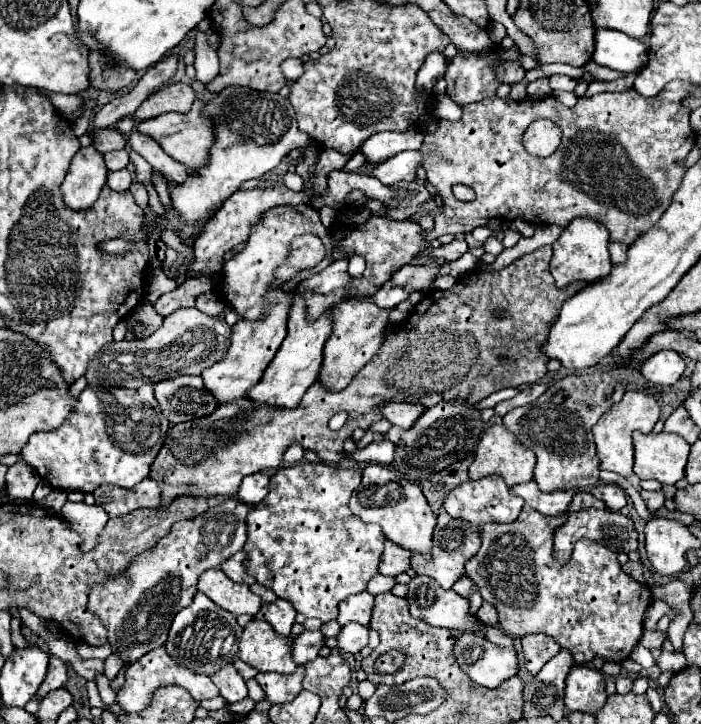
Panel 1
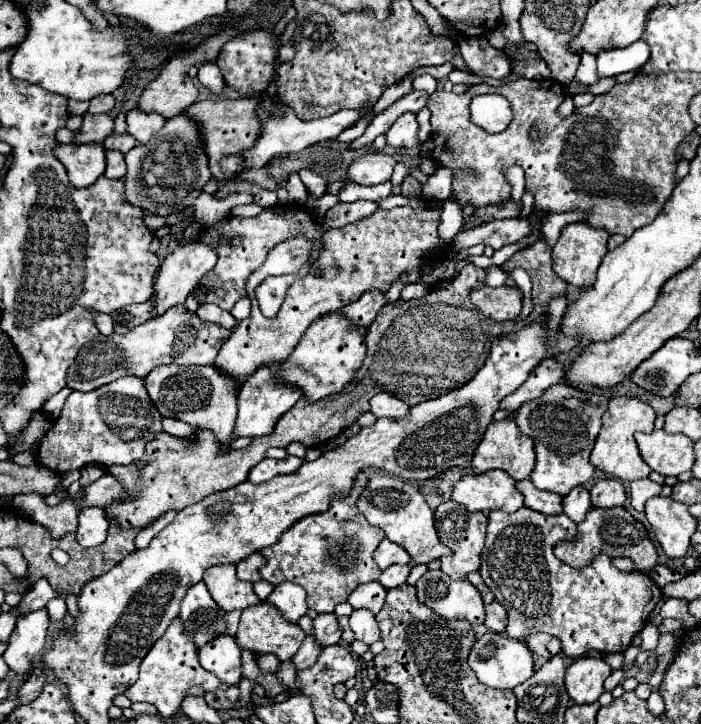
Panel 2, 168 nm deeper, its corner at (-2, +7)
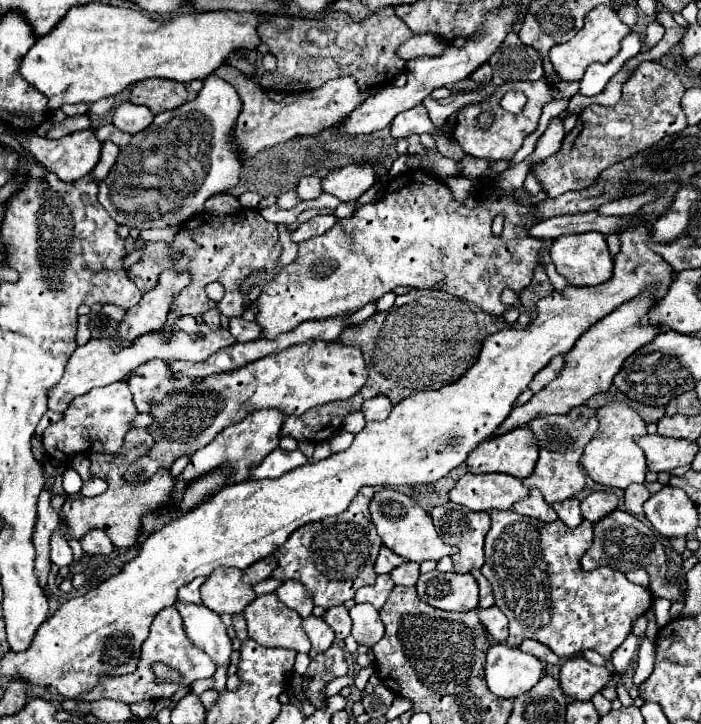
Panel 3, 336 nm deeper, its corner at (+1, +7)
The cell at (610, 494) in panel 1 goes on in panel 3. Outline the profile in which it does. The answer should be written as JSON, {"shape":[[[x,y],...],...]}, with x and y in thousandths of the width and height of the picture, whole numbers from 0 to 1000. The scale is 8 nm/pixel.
{"shape":[[[846,678],[829,692],[829,709],[843,722],[852,722],[852,717],[863,714],[869,706],[880,703],[883,686],[869,678]]]}

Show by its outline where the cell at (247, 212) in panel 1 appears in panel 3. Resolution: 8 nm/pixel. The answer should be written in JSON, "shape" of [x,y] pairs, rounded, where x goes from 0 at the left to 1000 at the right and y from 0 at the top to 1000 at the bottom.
{"shape":[[[235,372],[227,380],[221,399],[207,405],[201,419],[195,419],[195,424],[181,430],[178,441],[170,449],[167,463],[175,465],[178,474],[187,474],[195,463],[207,463],[213,457],[227,457],[235,449],[235,441],[247,421],[247,413],[270,391],[272,391],[270,374]]]}

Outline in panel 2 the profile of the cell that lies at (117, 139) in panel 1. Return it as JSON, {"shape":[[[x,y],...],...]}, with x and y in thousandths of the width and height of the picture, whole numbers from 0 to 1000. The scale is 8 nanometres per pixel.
{"shape":[[[117,159],[117,173],[111,181],[106,181],[106,198],[131,198],[131,195],[148,195],[163,181],[163,167],[157,159]]]}

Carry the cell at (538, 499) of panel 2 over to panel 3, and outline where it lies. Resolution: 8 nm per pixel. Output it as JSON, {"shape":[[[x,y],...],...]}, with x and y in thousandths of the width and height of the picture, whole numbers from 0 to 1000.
{"shape":[[[755,675],[755,686],[738,692],[738,695],[732,698],[732,706],[743,709],[743,711],[752,711],[752,714],[772,717],[772,720],[777,720],[777,722],[795,717],[795,709],[792,709],[789,700],[775,689],[775,684],[772,684],[769,675]]]}

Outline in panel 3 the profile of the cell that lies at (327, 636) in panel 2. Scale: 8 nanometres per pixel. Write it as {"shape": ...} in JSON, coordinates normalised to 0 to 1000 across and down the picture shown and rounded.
{"shape":[[[489,836],[466,841],[461,849],[461,858],[478,872],[481,883],[492,883],[501,874],[501,855],[498,855],[498,847]]]}

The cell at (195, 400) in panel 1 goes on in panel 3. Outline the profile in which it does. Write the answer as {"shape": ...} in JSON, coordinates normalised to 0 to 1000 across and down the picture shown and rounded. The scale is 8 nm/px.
{"shape":[[[218,496],[213,501],[204,501],[184,521],[184,535],[195,568],[213,570],[215,562],[230,557],[235,548],[250,548],[281,526],[284,523],[270,523],[267,518],[247,515],[233,496]]]}

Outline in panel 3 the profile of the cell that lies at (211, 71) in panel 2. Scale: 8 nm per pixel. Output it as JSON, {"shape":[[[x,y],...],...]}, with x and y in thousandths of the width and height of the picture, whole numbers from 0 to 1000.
{"shape":[[[310,104],[292,106],[290,123],[284,126],[278,140],[261,142],[247,153],[227,156],[207,181],[190,186],[184,200],[173,206],[170,220],[161,228],[161,236],[141,256],[144,283],[155,291],[155,297],[167,297],[170,311],[184,311],[195,316],[258,311],[270,305],[275,297],[287,294],[292,275],[298,275],[307,267],[321,267],[341,250],[344,220],[338,217],[335,200],[330,200],[327,189],[341,153],[344,137],[335,120]]]}

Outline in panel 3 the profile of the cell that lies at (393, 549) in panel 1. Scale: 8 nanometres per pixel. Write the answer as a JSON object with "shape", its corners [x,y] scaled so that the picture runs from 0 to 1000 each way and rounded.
{"shape":[[[544,756],[544,761],[541,761],[541,769],[538,769],[538,775],[535,775],[535,791],[555,791],[561,783],[569,783],[569,780],[575,780],[578,778],[578,772],[572,769],[572,767],[566,767],[566,764],[561,764],[555,756]]]}

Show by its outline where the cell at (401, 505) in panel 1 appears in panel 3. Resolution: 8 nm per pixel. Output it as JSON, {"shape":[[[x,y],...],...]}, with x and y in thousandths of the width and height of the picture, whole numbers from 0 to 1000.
{"shape":[[[546,673],[532,684],[526,706],[529,706],[529,720],[538,728],[538,736],[546,747],[546,753],[552,753],[561,764],[578,769],[581,775],[592,775],[592,778],[603,778],[609,772],[626,775],[629,769],[646,767],[646,761],[652,761],[649,756],[641,756],[626,744],[621,725],[615,722],[615,711],[609,706],[603,706],[578,681]]]}

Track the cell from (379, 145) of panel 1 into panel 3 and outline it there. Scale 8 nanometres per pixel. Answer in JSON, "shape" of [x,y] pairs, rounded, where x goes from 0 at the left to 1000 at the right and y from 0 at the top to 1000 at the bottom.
{"shape":[[[595,145],[589,151],[581,151],[578,156],[566,159],[558,170],[558,189],[572,192],[572,189],[583,189],[589,184],[601,186],[601,184],[618,184],[618,170],[609,159],[609,151],[603,145]]]}

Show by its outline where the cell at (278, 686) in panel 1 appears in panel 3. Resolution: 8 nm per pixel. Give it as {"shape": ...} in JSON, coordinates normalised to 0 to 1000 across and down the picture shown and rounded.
{"shape":[[[438,852],[432,855],[432,869],[444,885],[444,899],[441,899],[441,907],[449,907],[455,905],[458,899],[466,899],[478,883],[472,866],[466,860],[461,860],[458,852]]]}

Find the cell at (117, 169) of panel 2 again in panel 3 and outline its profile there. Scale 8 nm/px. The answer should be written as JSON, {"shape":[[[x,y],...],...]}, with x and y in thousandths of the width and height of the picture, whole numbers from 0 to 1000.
{"shape":[[[150,195],[147,198],[147,209],[144,209],[144,220],[141,220],[138,231],[133,233],[133,242],[136,242],[138,250],[153,244],[153,239],[161,231],[161,225],[167,222],[167,217],[170,217],[170,203],[164,198],[158,198],[158,195]]]}

